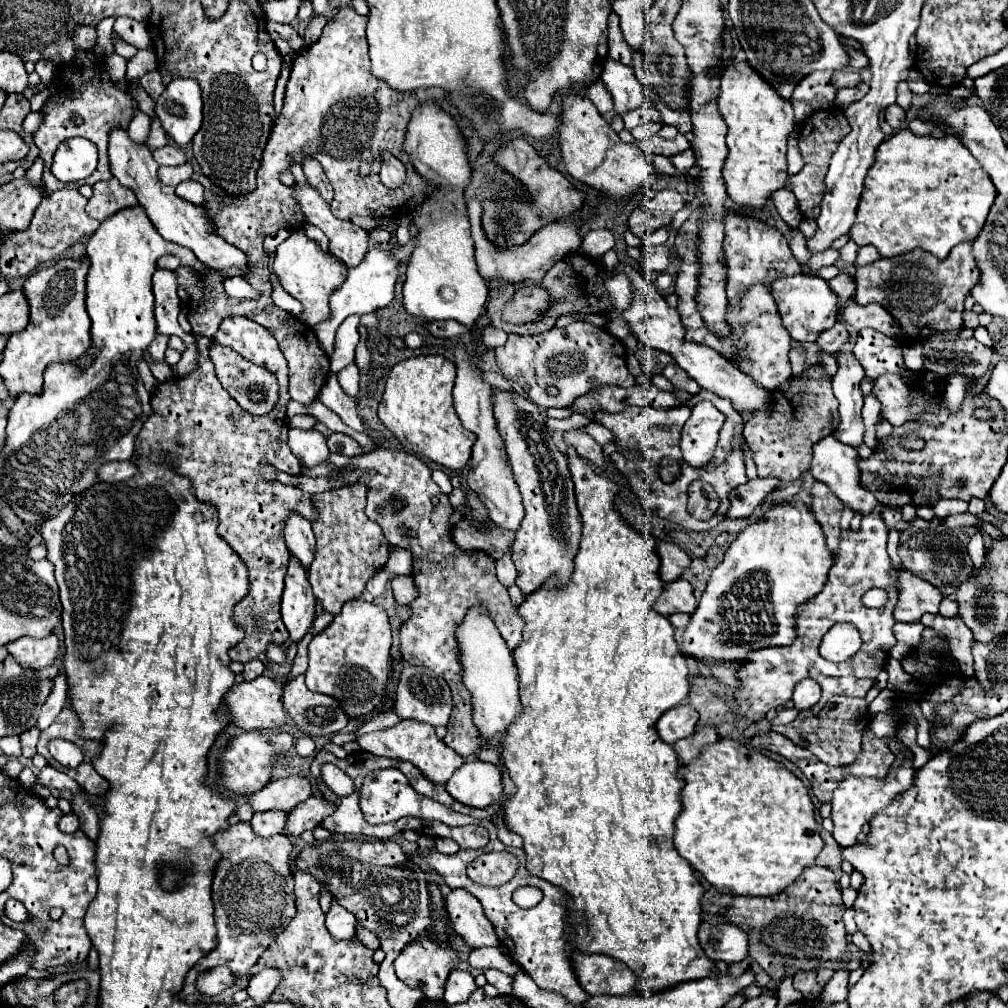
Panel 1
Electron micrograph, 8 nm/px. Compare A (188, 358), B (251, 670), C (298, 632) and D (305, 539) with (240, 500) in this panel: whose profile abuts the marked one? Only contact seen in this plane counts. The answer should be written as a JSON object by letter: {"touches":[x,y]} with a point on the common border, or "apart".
{"A":{"touches":[196,359]},"B":{"touches":[257,659]},"C":{"touches":[280,601]},"D":{"touches":[285,524]}}

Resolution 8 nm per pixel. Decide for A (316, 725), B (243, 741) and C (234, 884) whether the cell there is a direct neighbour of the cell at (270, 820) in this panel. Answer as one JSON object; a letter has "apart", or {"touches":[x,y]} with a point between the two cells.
{"A":"apart","B":"apart","C":{"touches":[263,836]}}

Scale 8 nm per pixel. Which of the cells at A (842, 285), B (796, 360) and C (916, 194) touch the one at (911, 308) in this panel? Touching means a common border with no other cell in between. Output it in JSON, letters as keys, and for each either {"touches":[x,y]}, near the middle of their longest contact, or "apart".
{"A":{"touches":[855,287]},"B":"apart","C":{"touches":[928,251]}}

